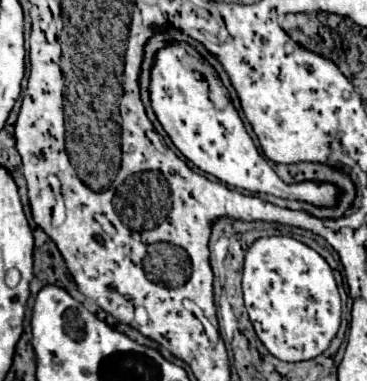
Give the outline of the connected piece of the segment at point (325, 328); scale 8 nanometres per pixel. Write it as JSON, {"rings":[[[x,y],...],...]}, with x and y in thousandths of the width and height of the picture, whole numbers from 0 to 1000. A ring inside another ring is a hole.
{"rings":[[[787,619],[706,625],[684,640],[662,688],[662,782],[706,892],[771,950],[864,940],[896,913],[929,850],[929,782],[902,698],[853,651]]]}

